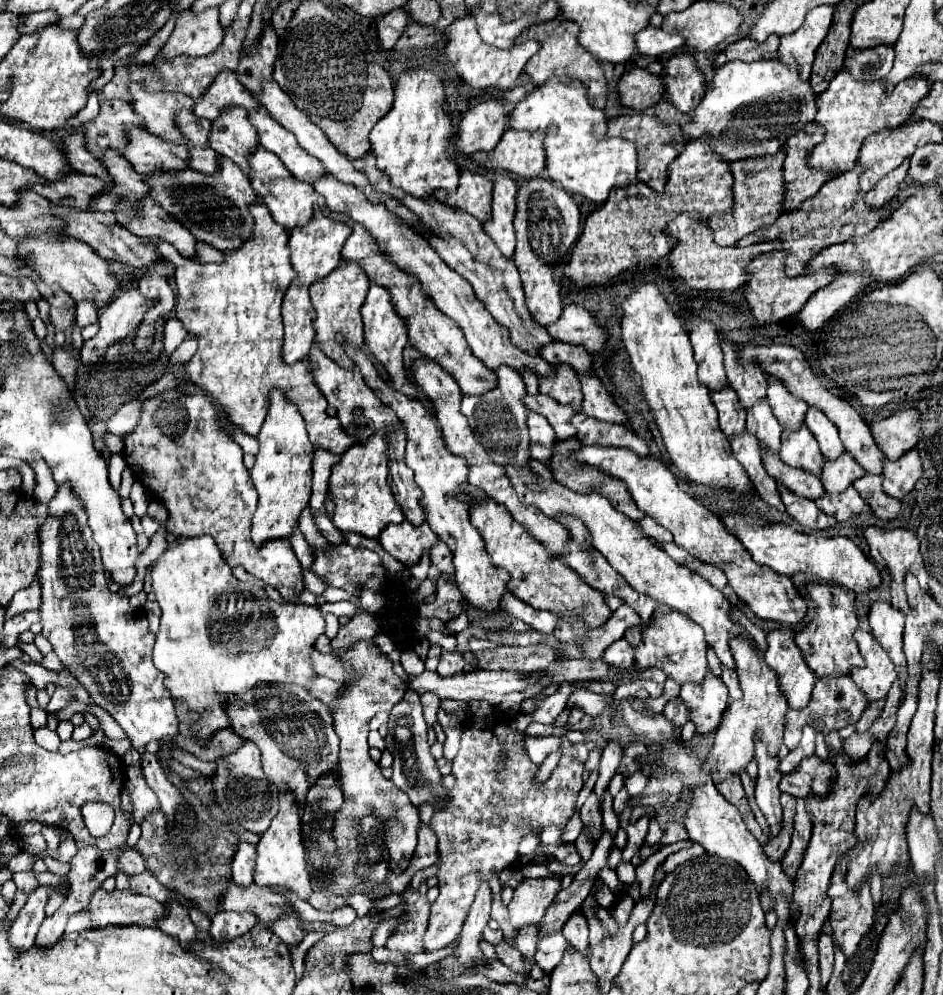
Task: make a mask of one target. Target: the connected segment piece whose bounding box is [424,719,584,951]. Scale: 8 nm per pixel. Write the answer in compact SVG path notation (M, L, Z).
M484 719L468 720L463 726L460 751L458 751L458 755L456 755L456 759L454 759L454 763L452 763L452 775L456 777L456 787L454 787L452 791L448 791L448 795L450 795L448 807L446 807L446 809L442 809L442 811L436 811L436 815L434 815L434 819L432 819L432 825L430 825L430 827L434 829L434 833L438 835L438 863L440 863L440 871L438 871L438 887L440 887L440 895L438 895L438 899L432 903L432 913L430 913L430 921L428 921L428 931L426 931L426 935L424 935L424 951L442 949L442 947L450 945L454 939L458 939L458 933L462 931L464 919L466 919L466 915L468 915L468 911L470 911L470 905L472 905L472 901L474 901L474 895L476 895L478 885L480 885L482 881L488 881L492 875L500 875L500 871L502 871L504 867L514 865L514 861L516 861L516 857L518 857L518 845L520 845L520 841L522 841L522 837L524 837L524 835L536 835L536 833L540 833L540 831L542 831L544 827L548 827L548 825L558 825L558 827L564 827L564 825L568 823L568 819L572 817L572 813L574 813L574 803L576 803L576 797L578 797L578 793L580 793L580 789L582 789L582 785L584 785L584 779L582 779L584 765L572 759L572 743L568 743L568 739L566 739L566 737L562 737L562 745L560 745L560 749L564 751L560 765L556 767L556 771L552 773L552 777L548 779L548 783L544 783L544 785L536 785L536 783L534 783L534 773L538 771L538 767L530 761L530 757L528 757L528 755L526 755L526 751L522 749L522 733L510 733L510 735L506 737L504 747L506 747L506 753L508 753L508 755L506 755L506 757L502 757L502 755L500 755L498 745L472 743L472 733L470 733L470 731L474 731L472 725L473 723L480 723L474 721L484 721Z

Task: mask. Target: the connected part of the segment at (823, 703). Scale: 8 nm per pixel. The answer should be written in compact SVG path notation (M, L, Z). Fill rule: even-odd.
M832 675L830 677L822 677L822 679L816 681L812 699L810 699L806 709L802 709L802 711L788 709L788 713L786 713L786 727L784 727L784 745L788 749L796 749L798 741L802 739L802 729L806 725L814 725L814 729L822 731L824 735L828 735L834 729L846 727L848 723L854 725L854 723L858 723L858 719L862 717L866 707L868 707L868 699L854 685L854 681L850 677L832 677ZM824 729L830 729L830 731L824 731Z

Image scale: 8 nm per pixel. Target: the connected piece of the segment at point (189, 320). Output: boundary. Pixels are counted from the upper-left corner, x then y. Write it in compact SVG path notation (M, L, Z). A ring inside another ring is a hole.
M262 203L250 205L250 213L256 221L254 239L246 241L236 251L228 251L226 261L222 265L196 263L182 257L174 246L172 249L168 247L168 255L164 257L171 261L176 266L177 273L180 273L176 275L178 305L176 305L174 315L176 315L176 319L182 321L186 331L198 339L198 351L186 363L186 375L194 385L198 385L208 395L212 395L214 403L220 405L220 409L226 415L226 421L230 425L242 429L244 433L248 433L252 437L258 435L262 421L266 419L266 409L270 405L270 391L272 389L282 391L284 397L290 403L294 403L298 407L298 411L302 413L312 445L330 449L334 455L340 455L342 443L354 445L354 443L358 443L358 437L348 437L346 433L342 433L342 425L338 425L338 419L328 417L324 397L318 391L318 387L314 385L314 381L308 373L308 365L306 363L286 365L280 357L282 335L284 335L280 305L282 305L282 297L284 297L290 281L294 279L294 269L290 265L290 253L288 253L288 231L270 217L270 211Z

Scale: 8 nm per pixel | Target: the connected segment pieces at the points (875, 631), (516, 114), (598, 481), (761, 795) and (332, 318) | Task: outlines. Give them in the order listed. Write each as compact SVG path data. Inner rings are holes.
M878 601L868 615L870 627L872 627L872 635L876 637L876 641L882 645L882 649L890 655L890 659L896 665L896 673L898 673L898 681L900 687L904 691L906 685L906 657L902 653L902 629L904 629L904 617L900 611L896 611L890 603L882 603Z
M552 77L546 85L536 87L508 113L508 125L516 131L544 131L546 171L548 177L568 193L604 203L614 187L636 183L638 155L634 143L626 139L606 137L606 117L586 99L586 89L580 81Z
M578 439L556 443L554 457L550 461L554 479L578 493L596 491L602 497L608 497L614 509L618 509L632 521L644 519L646 515L634 505L634 499L630 497L630 493L626 493L624 481L614 481L614 477L606 477L604 473L598 473L598 469L590 469L590 465L578 465L578 461L570 461L570 449L580 449L580 447L582 443Z
M756 741L756 763L756 803L768 821L770 837L776 837L778 829L782 829L782 805L778 801L778 797L782 795L778 789L782 775L778 773L778 757L770 757L766 745L762 741Z
M342 261L328 277L324 277L322 281L318 281L310 287L312 305L316 309L316 321L314 321L316 339L314 339L314 343L318 343L322 353L328 359L332 359L336 365L340 365L342 369L354 369L354 361L346 355L342 341L348 345L354 345L354 347L364 345L364 329L362 329L360 307L366 299L368 287L370 287L370 281L368 281L366 273L360 269L360 265L346 263L346 261ZM338 333L342 335L342 341L336 339Z

